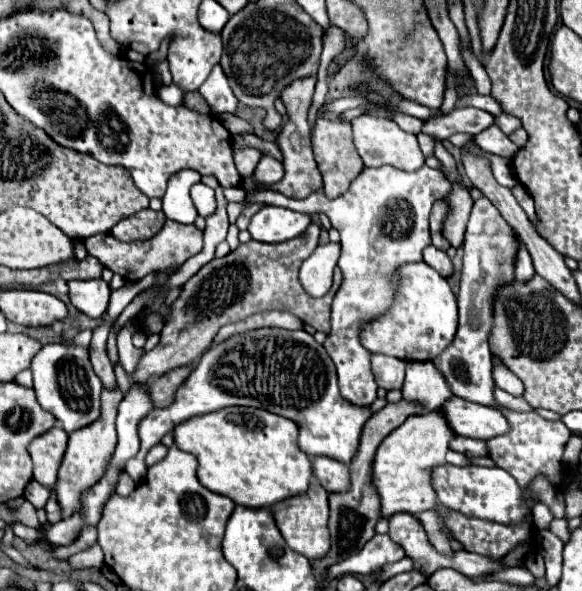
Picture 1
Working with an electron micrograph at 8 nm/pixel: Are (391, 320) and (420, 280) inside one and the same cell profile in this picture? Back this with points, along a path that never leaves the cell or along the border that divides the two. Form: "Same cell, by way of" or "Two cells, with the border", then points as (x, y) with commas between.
Same cell, by way of (418, 283)

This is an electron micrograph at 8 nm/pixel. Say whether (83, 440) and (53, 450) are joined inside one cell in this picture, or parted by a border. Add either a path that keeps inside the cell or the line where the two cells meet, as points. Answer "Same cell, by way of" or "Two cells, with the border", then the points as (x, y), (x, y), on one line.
Two cells, with the border (54, 489), (58, 478), (58, 469), (60, 466), (60, 461), (63, 459), (63, 454), (67, 449), (68, 434)

